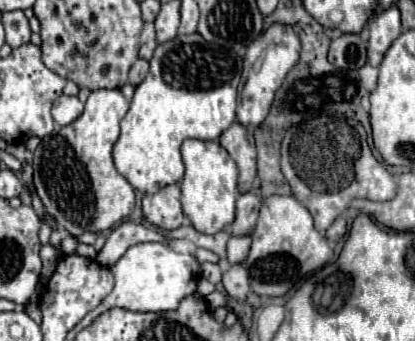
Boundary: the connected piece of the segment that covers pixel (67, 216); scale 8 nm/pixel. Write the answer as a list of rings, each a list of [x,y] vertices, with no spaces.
[[[120,89],[92,91],[84,113],[70,125],[60,127],[58,133],[46,135],[34,151],[34,185],[46,207],[70,235],[84,231],[110,231],[134,209],[134,187],[116,171],[112,161],[112,147],[120,137],[120,121],[128,113],[130,103]]]

